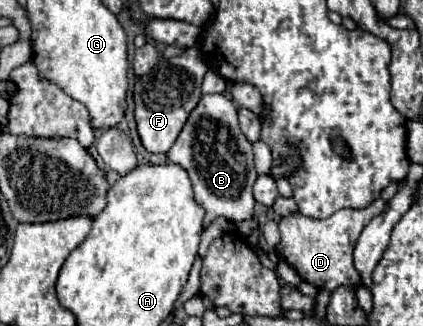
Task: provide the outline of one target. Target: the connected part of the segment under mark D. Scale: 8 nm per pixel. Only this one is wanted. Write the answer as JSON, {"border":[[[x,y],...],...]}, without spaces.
{"border":[[[376,199],[366,209],[340,209],[326,219],[304,217],[300,211],[296,211],[288,217],[282,217],[278,223],[282,231],[282,241],[278,243],[276,253],[282,255],[284,261],[296,269],[302,281],[314,285],[316,289],[326,289],[332,293],[340,285],[354,287],[360,283],[360,273],[356,271],[352,261],[354,245],[364,225],[368,225],[372,217],[382,213],[384,207],[386,207],[386,201]]]}

